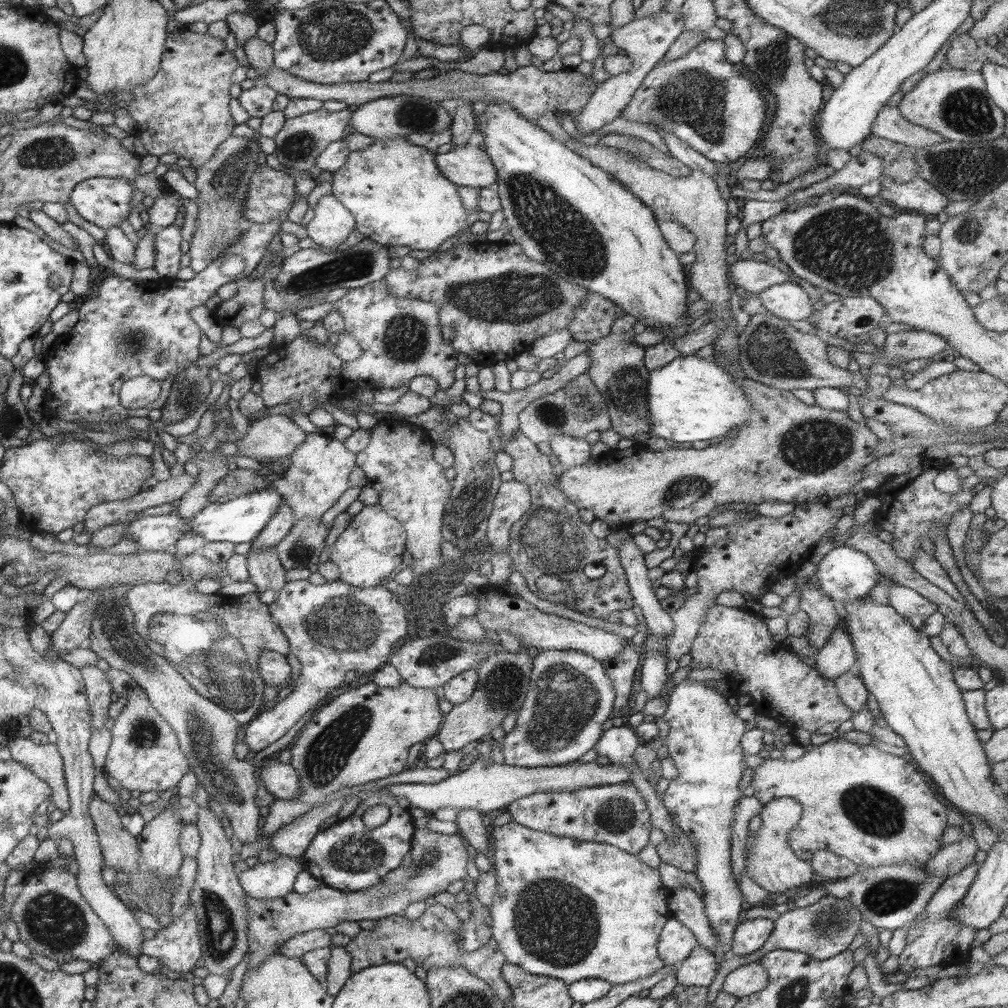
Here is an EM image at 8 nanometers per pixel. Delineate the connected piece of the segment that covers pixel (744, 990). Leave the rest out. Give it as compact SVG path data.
M751 962L725 976L723 992L729 994L731 998L741 1000L751 994L759 994L767 986L767 982L769 982L769 976L767 976L767 970L763 968L763 964Z

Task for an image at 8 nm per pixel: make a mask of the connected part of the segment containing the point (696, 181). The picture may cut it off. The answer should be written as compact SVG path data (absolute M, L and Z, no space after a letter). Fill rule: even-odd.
M561 140L561 142L567 148L571 148L573 152L577 152L579 156L583 156L585 160L589 160L591 166L603 170L609 178L621 182L623 188L627 188L635 198L641 200L641 204L645 204L653 212L655 220L679 222L695 234L693 250L695 250L697 258L695 258L695 264L687 268L689 286L693 290L697 290L703 300L713 302L713 308L709 310L711 322L717 322L723 316L731 316L729 304L727 304L727 280L725 280L725 270L727 270L729 258L725 256L725 248L723 248L723 238L727 236L725 224L729 220L729 212L727 212L727 200L723 200L717 192L717 182L711 178L705 178L705 174L701 174L701 172L691 172L685 178L667 176L665 172L645 166L645 162L635 158L631 152L611 148L601 142L597 142L597 144L583 144L579 140L577 142Z

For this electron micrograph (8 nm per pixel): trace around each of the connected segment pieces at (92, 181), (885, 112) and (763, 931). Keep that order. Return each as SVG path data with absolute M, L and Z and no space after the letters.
M89 178L75 184L69 204L77 214L103 230L129 218L129 198L133 186L117 178Z
M887 102L875 116L875 120L871 124L871 136L899 142L903 146L907 144L907 146L923 146L923 148L941 144L945 140L937 132L931 132L927 128L921 128L921 126L905 120L901 116L899 108L891 102Z
M753 918L737 924L731 936L733 954L751 954L757 952L771 936L773 922L767 918Z

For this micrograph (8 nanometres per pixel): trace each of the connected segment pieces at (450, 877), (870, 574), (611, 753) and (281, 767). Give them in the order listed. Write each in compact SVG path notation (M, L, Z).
M427 828L415 830L413 838L413 862L409 866L401 866L399 870L391 870L385 874L373 888L357 890L357 892L339 892L335 888L327 888L319 884L309 894L289 892L285 898L275 900L255 900L243 894L245 908L245 936L249 942L249 966L259 966L267 956L279 952L279 944L287 942L287 938L295 938L297 934L309 930L327 930L335 928L341 922L361 922L361 920L385 920L391 916L403 916L405 908L411 902L425 902L435 894L447 890L453 882L465 882L467 878L467 848L463 846L463 838L459 834L437 834Z
M837 546L833 550L829 550L817 566L815 578L821 586L821 590L831 598L831 600L857 600L857 598L867 598L869 592L877 586L877 582L881 580L879 568L877 564L863 554L861 550L855 550L851 546Z
M623 724L621 728L611 728L605 730L599 738L599 742L595 744L595 750L599 756L605 756L609 762L615 764L635 764L631 760L631 752L635 750L635 746L639 744L633 728L629 728L627 724Z
M275 760L261 770L259 778L275 800L297 800L303 794L301 778L291 764L281 764Z

